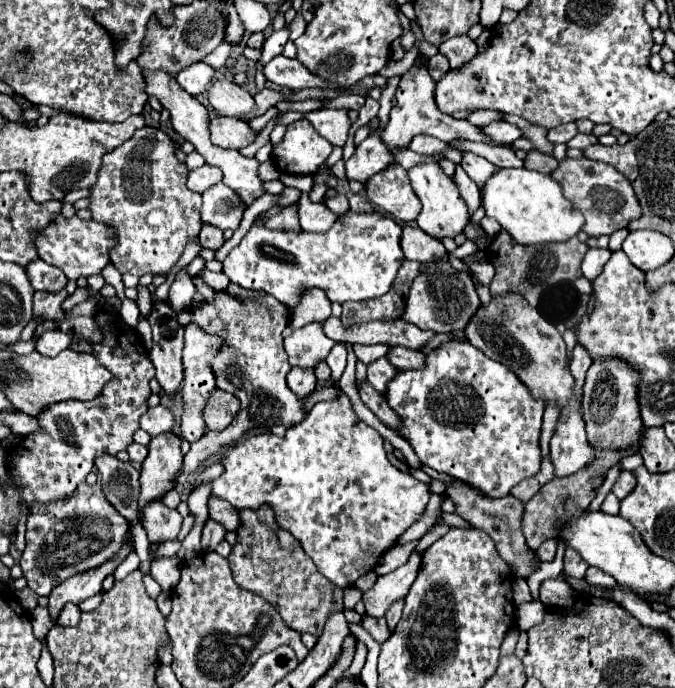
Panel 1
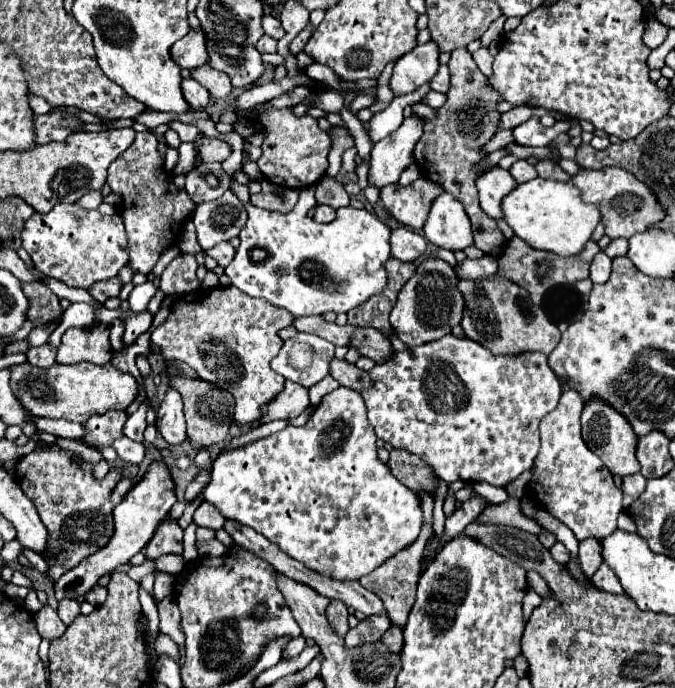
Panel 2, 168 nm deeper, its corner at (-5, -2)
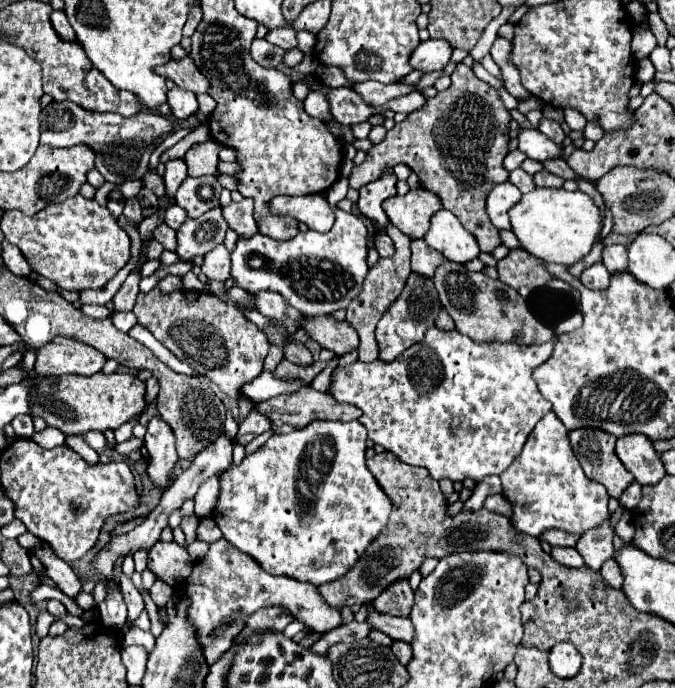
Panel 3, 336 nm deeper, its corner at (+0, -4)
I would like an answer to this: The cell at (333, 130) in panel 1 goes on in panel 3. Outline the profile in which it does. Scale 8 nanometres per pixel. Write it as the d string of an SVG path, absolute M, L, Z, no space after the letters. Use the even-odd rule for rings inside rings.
M362 81L362 83L354 83L352 89L362 95L362 99L368 105L380 107L390 99L396 99L400 95L414 91L414 85L384 85L384 83L378 83L378 81Z

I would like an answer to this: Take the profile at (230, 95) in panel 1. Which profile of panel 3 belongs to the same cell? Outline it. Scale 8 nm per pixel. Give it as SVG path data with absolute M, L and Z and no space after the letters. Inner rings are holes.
M190 57L172 59L170 65L160 67L160 75L164 75L166 79L172 79L178 87L188 89L196 95L210 91L210 81L200 73L200 69Z

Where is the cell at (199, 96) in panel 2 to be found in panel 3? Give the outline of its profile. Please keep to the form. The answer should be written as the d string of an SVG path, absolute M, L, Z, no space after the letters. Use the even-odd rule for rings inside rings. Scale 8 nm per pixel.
M174 87L174 89L168 91L168 105L172 107L172 113L178 119L186 119L188 115L198 111L196 95L192 91L186 91L186 89L180 89L180 87Z

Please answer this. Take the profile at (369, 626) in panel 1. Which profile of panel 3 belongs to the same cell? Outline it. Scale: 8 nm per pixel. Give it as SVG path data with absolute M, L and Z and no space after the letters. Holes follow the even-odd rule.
M392 641L390 649L392 649L392 653L396 655L396 659L398 659L402 665L408 665L408 657L412 657L412 647L410 647L410 643Z

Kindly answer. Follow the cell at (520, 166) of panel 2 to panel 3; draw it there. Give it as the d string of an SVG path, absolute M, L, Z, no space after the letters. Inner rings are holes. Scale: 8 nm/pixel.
M514 169L510 173L510 183L514 183L522 193L530 193L536 187L532 181L532 175L528 175L524 169Z

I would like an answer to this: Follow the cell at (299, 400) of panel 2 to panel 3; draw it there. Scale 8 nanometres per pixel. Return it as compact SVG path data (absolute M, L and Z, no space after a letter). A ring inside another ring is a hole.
M252 407L252 411L248 413L248 417L242 421L240 429L238 429L238 435L236 435L236 441L242 443L242 445L248 445L254 437L258 437L260 433L268 431L272 427L272 421L266 413L260 413L256 407Z

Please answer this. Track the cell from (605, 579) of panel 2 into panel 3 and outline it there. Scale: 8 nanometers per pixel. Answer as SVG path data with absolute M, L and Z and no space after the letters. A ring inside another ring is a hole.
M608 559L608 561L602 565L600 575L604 577L604 581L606 581L610 587L620 589L620 585L622 585L622 577L620 577L620 567L616 565L614 559Z

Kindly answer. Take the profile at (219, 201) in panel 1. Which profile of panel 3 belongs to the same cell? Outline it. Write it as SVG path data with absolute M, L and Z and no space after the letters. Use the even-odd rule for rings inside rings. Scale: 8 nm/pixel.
M214 207L198 219L188 219L178 229L178 249L182 261L190 261L196 255L206 255L224 241L228 223L222 215L222 207Z

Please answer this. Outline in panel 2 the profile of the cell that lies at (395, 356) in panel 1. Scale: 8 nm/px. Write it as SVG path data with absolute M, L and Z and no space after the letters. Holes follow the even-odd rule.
M357 327L357 335L353 335L353 343L349 343L349 347L359 349L359 353L363 357L369 357L377 363L383 363L393 355L389 339L385 335L381 335L381 331L367 329L367 327L363 327L363 329Z

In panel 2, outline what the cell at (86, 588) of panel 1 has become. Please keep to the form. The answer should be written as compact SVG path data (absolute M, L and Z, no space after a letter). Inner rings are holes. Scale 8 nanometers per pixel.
M153 463L145 477L127 493L127 499L123 499L115 509L113 509L113 523L115 523L115 533L113 539L97 551L97 555L89 555L85 563L79 563L73 567L73 571L67 571L61 575L61 579L55 583L55 597L57 601L61 599L75 599L75 595L85 595L89 589L93 589L99 581L101 575L115 571L117 567L129 563L129 559L139 553L145 543L153 537L153 531L157 529L157 523L169 515L169 509L175 505L175 491L173 491L173 481L169 475L169 469L163 463Z

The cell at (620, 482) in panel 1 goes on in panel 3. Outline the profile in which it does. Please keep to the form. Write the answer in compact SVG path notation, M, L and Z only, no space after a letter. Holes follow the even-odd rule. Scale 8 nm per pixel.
M634 481L628 485L628 489L620 495L620 505L624 509L634 509L638 503L640 503L640 497L642 497L642 487Z

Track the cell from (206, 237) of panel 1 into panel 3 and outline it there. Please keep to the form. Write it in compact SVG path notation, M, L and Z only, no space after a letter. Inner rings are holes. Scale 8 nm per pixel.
M218 245L210 253L204 255L202 273L212 281L226 281L230 269L230 253L224 245Z

